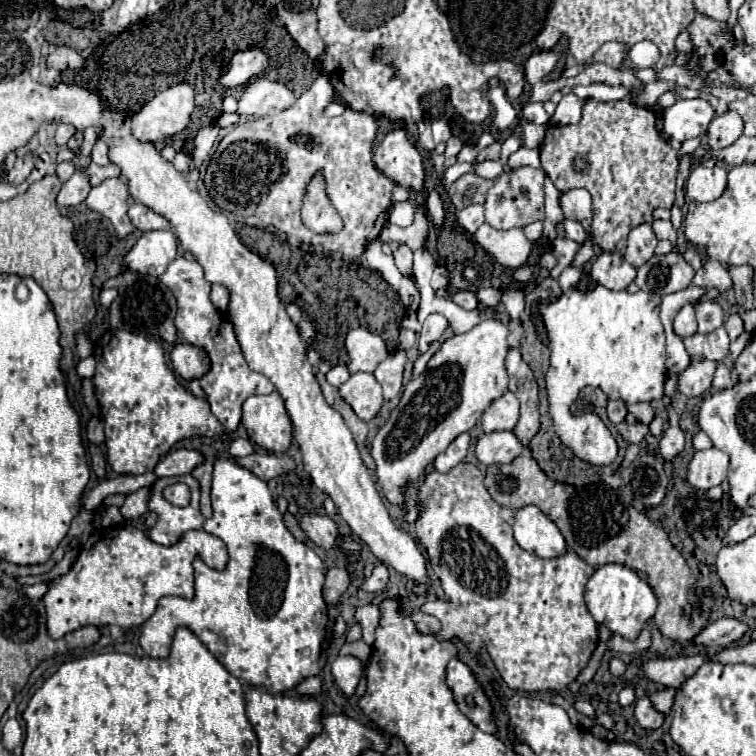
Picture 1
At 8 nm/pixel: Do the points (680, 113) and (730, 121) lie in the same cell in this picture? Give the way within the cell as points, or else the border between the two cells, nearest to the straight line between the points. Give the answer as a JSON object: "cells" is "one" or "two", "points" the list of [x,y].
{"cells":"two","points":[[704,137],[707,133],[707,130],[709,129],[709,124],[716,117]]}

